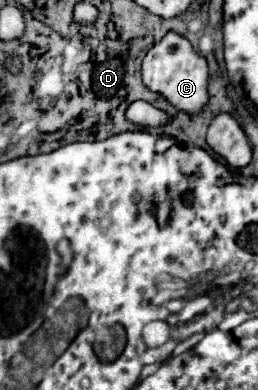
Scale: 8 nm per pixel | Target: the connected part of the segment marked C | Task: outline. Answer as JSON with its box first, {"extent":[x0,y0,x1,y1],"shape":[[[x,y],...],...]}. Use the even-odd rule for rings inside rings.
{"extent":[142,32,208,112],"shape":[[[168,32],[158,44],[154,44],[142,60],[142,80],[152,90],[162,94],[178,112],[204,112],[208,106],[208,64],[200,56],[190,40],[176,32]]]}

